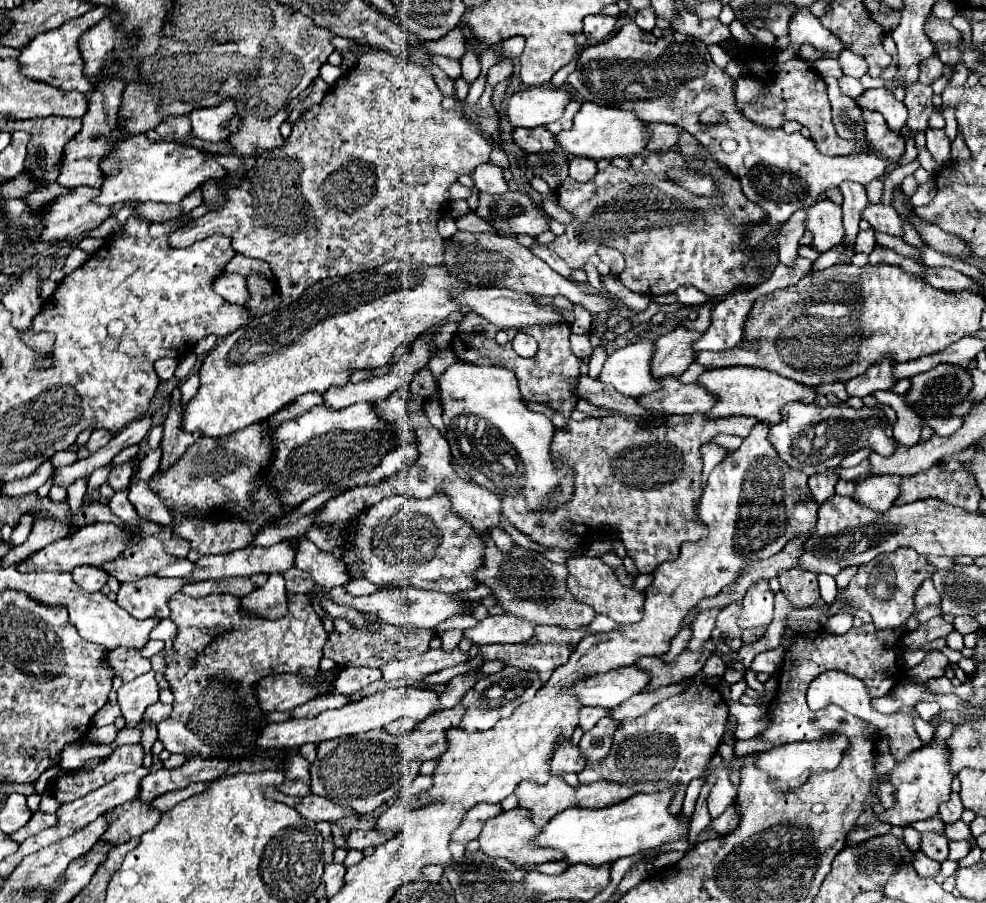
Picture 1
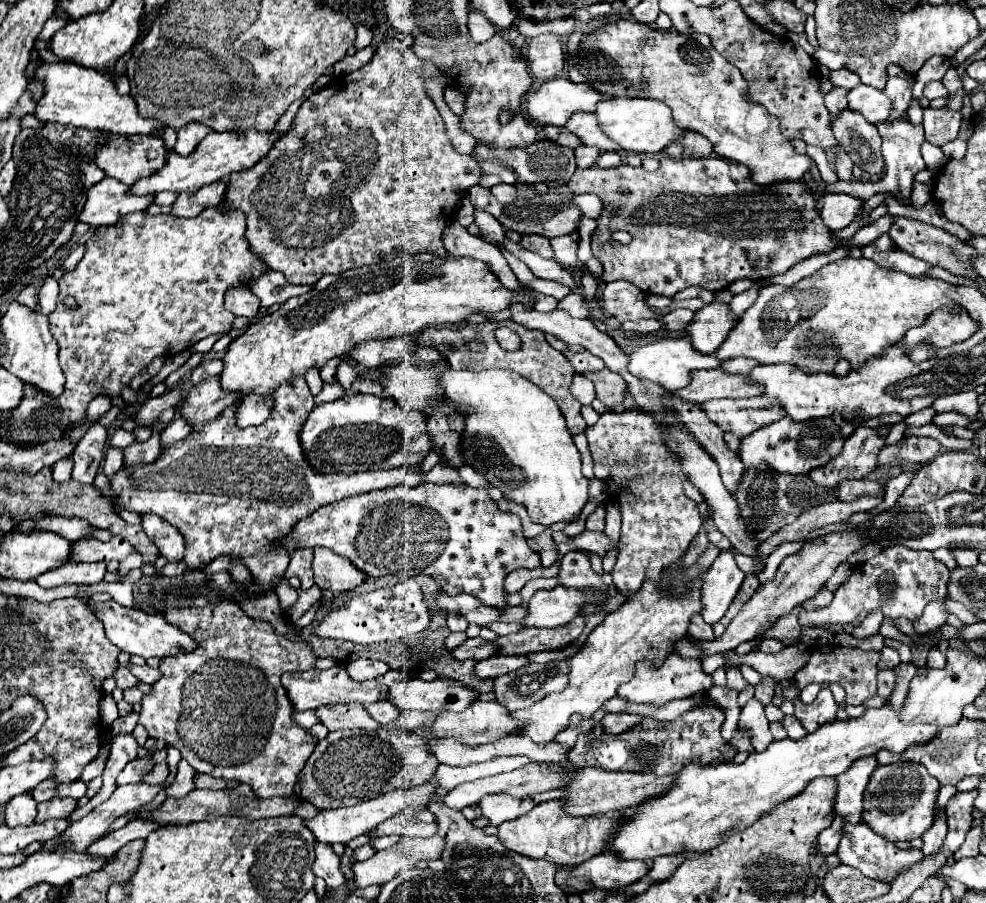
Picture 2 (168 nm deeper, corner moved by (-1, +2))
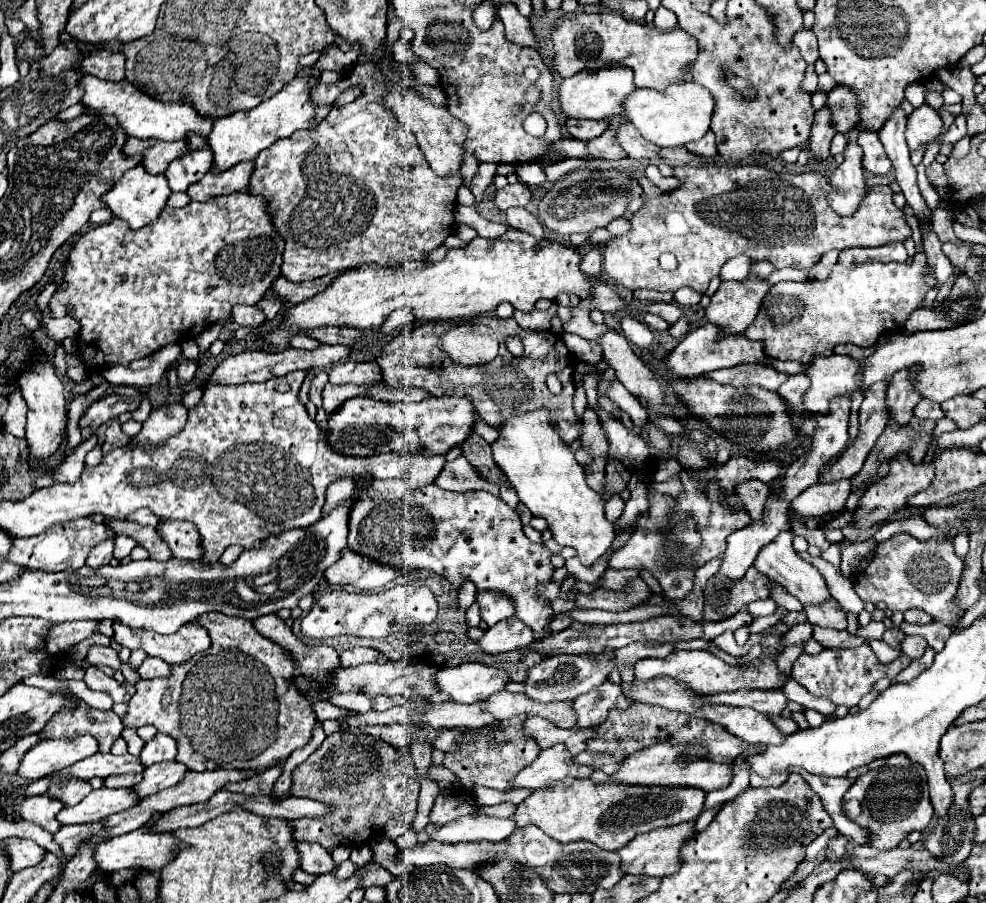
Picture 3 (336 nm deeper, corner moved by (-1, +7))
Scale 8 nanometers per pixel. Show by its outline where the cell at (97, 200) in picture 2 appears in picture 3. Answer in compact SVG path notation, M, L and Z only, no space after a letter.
M139 164L131 168L127 174L123 174L119 182L115 182L115 186L103 196L103 204L113 212L115 218L129 222L131 228L143 228L157 220L159 212L165 208L169 194L171 194L171 188L167 186L167 178L163 174L157 174L157 176L147 174L145 168Z

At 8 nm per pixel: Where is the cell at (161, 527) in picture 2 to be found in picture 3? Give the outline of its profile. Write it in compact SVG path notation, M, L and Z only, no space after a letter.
M161 520L157 524L159 536L167 542L167 546L173 552L173 558L183 560L199 560L201 558L201 544L199 544L199 532L191 522L179 522L179 520Z

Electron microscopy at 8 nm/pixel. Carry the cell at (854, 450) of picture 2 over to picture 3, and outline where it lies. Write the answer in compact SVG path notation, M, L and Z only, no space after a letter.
M897 372L891 380L891 386L887 390L887 412L889 412L889 420L895 420L899 426L907 426L909 420L913 418L913 408L919 402L919 394L913 390L911 386L911 376L907 372Z

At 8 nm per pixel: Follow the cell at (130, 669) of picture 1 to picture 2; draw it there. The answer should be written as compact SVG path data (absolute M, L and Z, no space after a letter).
M131 665L131 673L135 673L135 677L139 677L139 681L143 681L147 685L153 685L161 677L161 671L159 669L153 669L149 665L143 665L143 667Z

